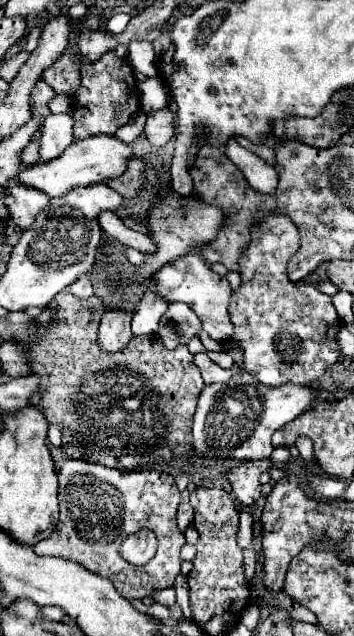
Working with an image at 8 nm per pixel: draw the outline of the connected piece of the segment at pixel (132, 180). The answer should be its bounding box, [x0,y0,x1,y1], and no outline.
[106,157,143,199]

